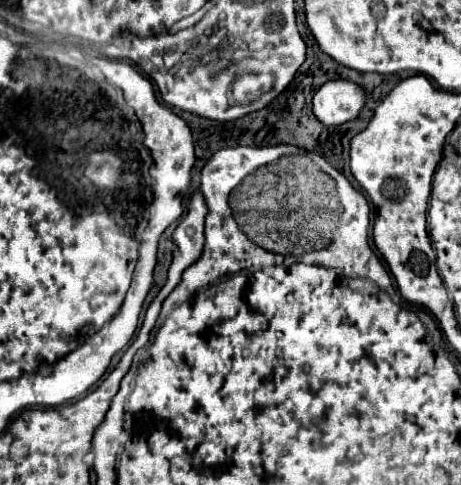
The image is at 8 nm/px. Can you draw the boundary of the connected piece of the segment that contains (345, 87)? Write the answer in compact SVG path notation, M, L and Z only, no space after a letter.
M329 80L313 96L313 114L323 126L339 126L359 116L365 92L351 80Z

